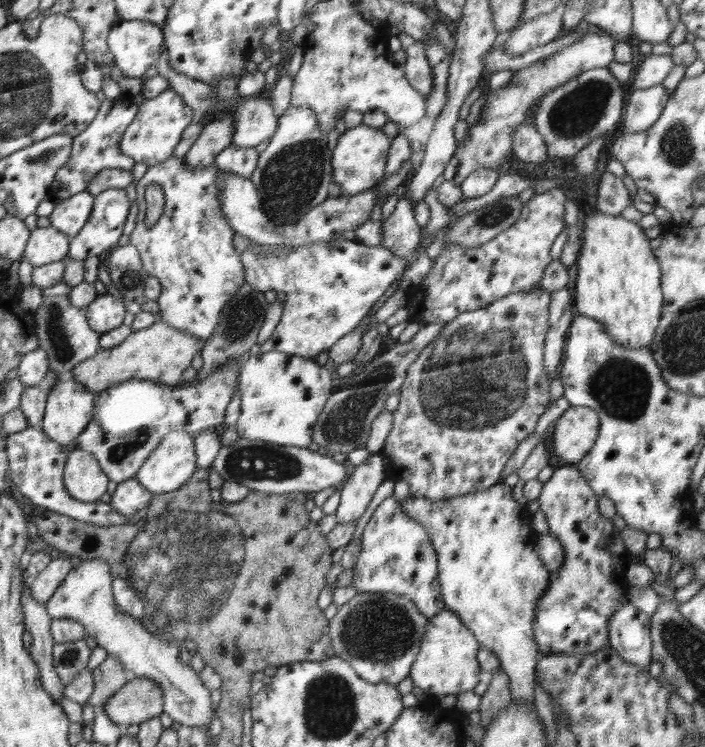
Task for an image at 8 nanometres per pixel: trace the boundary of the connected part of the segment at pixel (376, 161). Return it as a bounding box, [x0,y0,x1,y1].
[331,124,391,196]

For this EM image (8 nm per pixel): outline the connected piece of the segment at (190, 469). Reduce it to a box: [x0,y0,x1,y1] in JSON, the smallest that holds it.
[133,429,196,495]

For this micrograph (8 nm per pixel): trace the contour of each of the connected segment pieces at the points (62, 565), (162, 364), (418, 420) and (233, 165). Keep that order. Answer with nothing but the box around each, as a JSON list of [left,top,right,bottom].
[[31,554,215,730],[69,318,201,394],[378,290,551,501],[214,143,259,179]]

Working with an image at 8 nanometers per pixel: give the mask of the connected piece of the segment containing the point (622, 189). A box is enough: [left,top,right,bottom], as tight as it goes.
[597,171,631,216]

